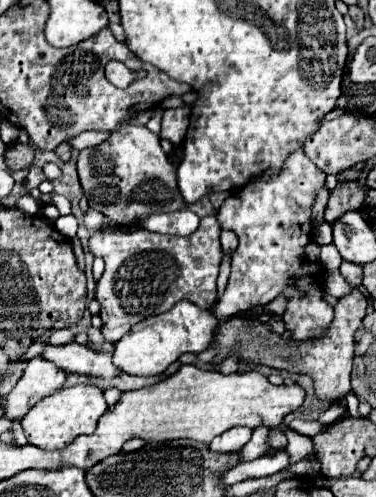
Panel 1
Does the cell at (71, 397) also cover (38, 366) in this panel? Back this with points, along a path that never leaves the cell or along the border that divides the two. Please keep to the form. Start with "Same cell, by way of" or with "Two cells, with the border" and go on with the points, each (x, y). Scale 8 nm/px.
Two cells, with the border (21, 421), (30, 411), (30, 408), (35, 406), (42, 398), (47, 398), (54, 394), (54, 392), (62, 389)

